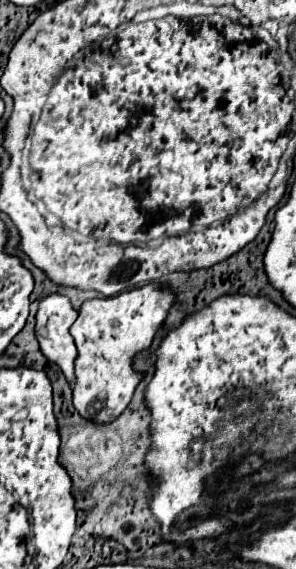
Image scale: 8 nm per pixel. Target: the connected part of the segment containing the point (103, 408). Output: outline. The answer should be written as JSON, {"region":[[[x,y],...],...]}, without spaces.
{"region":[[[147,284],[111,298],[95,298],[81,304],[79,318],[71,328],[77,344],[71,390],[73,406],[83,418],[107,424],[127,408],[135,388],[143,380],[143,372],[133,368],[133,358],[153,344],[153,338],[173,304],[175,294],[163,284]]]}

